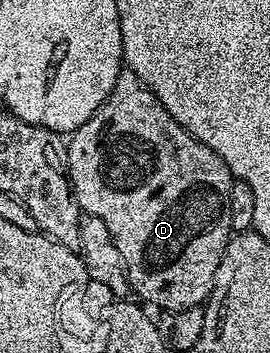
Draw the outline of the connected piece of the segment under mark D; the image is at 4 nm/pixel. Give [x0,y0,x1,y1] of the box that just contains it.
[68,70,235,310]

